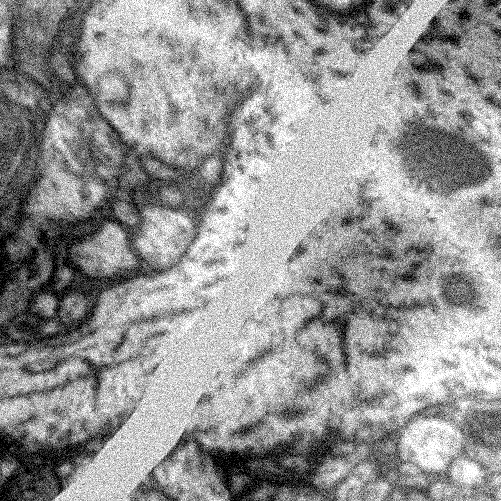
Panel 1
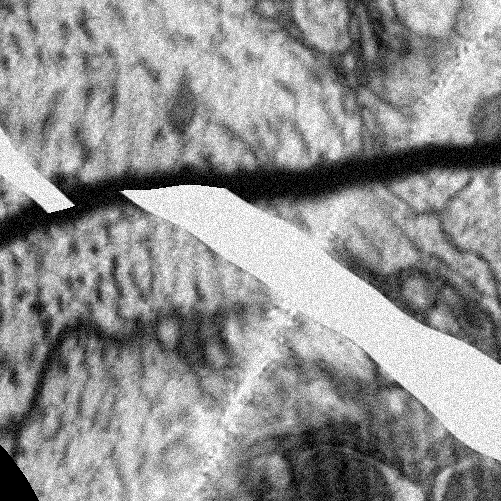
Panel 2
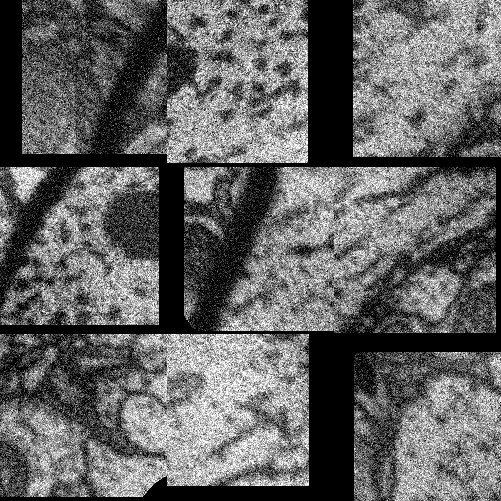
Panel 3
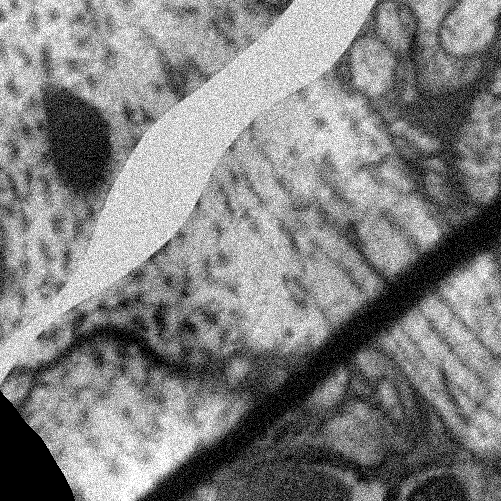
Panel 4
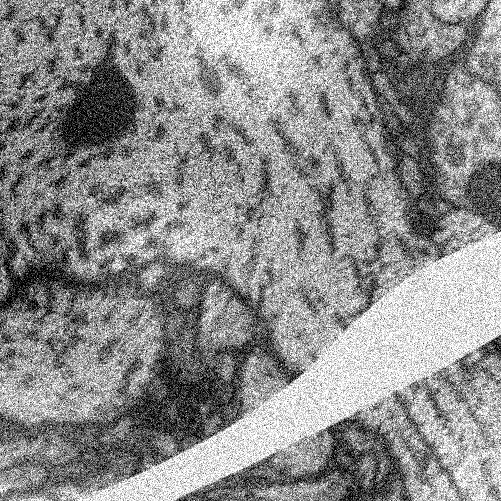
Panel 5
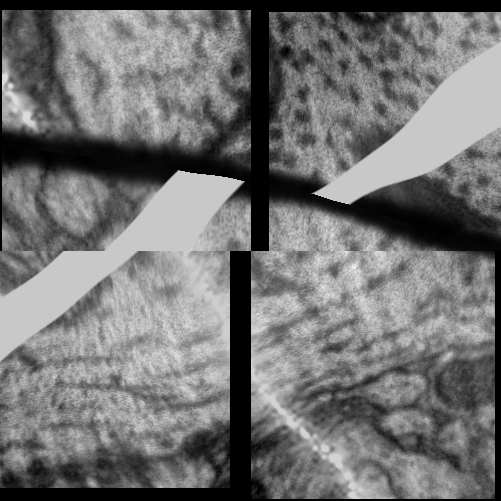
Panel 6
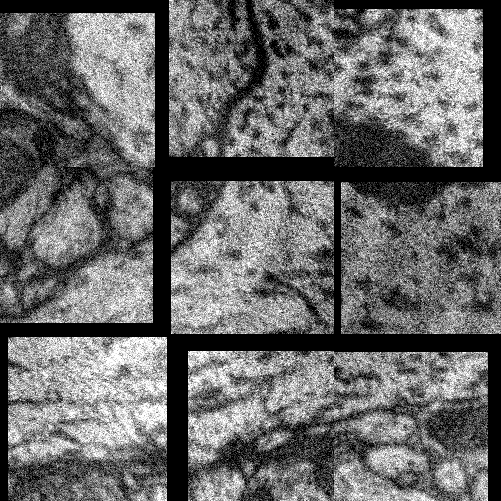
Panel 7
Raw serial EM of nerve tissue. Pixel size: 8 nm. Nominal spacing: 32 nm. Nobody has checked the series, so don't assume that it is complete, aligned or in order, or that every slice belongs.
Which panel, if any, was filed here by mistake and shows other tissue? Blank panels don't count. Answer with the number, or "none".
none

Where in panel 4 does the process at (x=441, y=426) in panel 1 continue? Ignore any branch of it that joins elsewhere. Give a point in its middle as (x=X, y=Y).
(x=374, y=67)

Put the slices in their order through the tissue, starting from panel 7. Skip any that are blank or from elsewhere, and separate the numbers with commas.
7, 6, 5, 4, 3, 2, 1

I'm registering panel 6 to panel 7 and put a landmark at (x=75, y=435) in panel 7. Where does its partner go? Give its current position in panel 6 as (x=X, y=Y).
(x=49, y=442)

